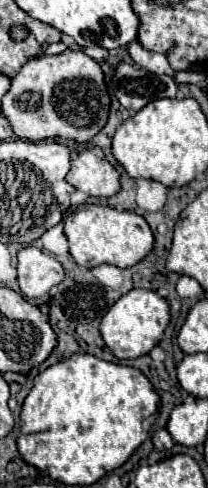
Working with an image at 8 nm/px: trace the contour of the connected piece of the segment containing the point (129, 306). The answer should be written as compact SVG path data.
M132 289L130 293L122 295L104 315L100 323L100 333L106 347L118 359L136 359L150 353L150 349L158 345L168 323L170 323L170 305L164 297L160 297L156 291Z

